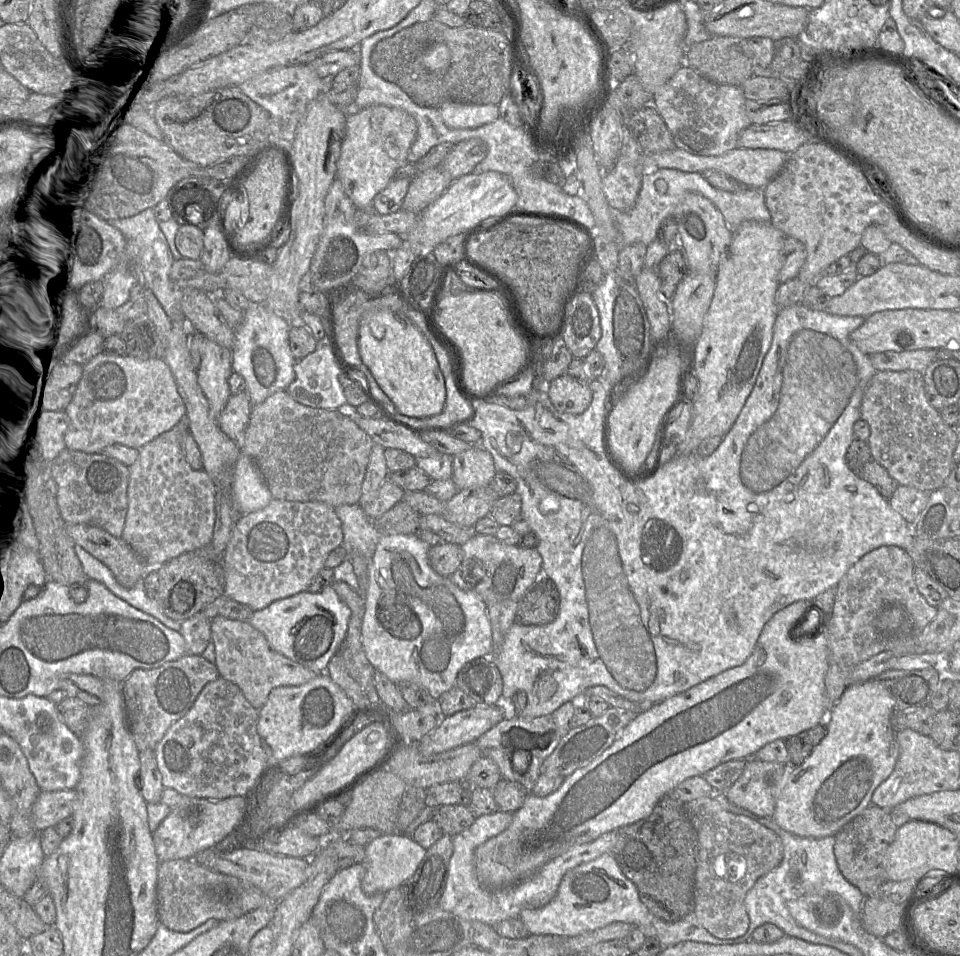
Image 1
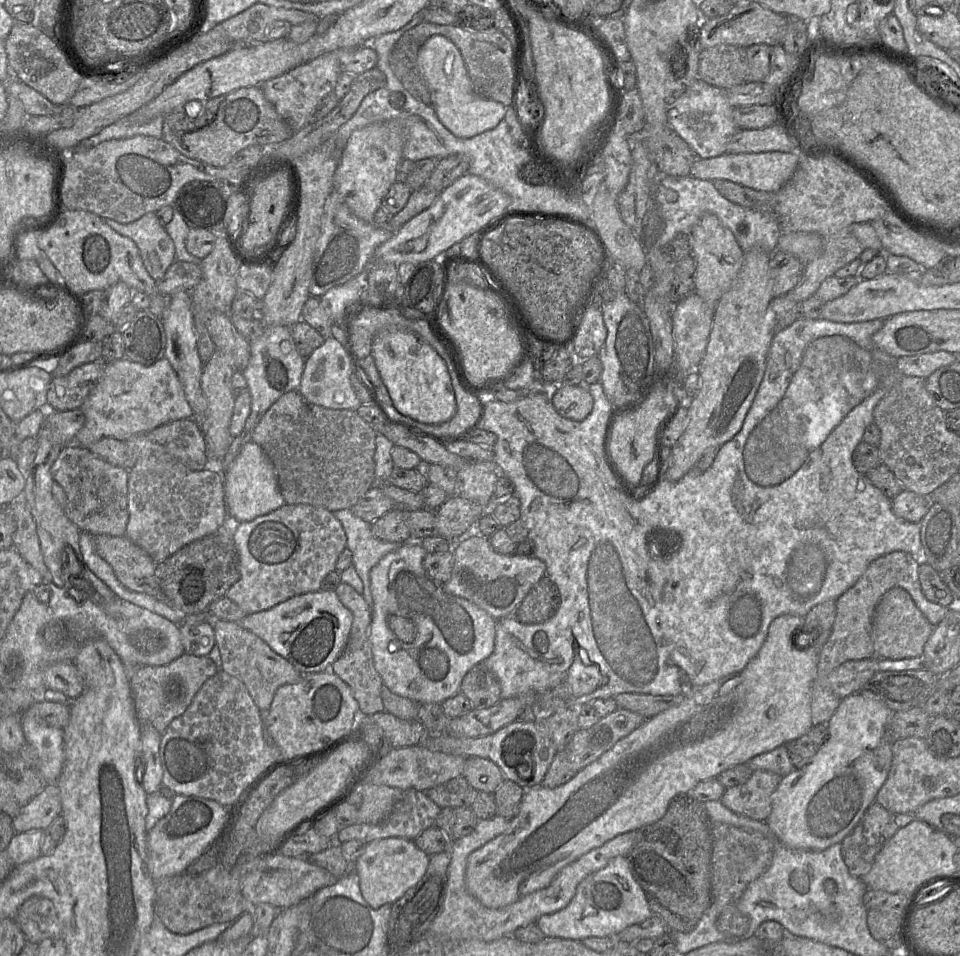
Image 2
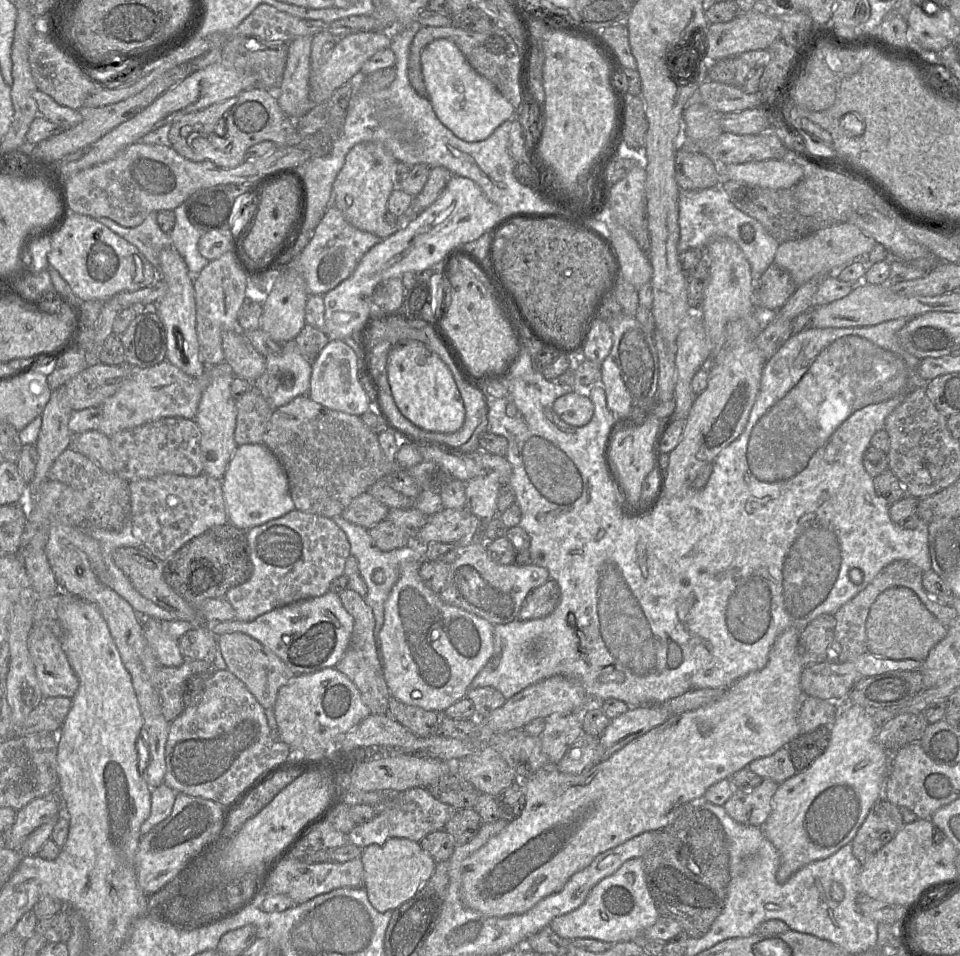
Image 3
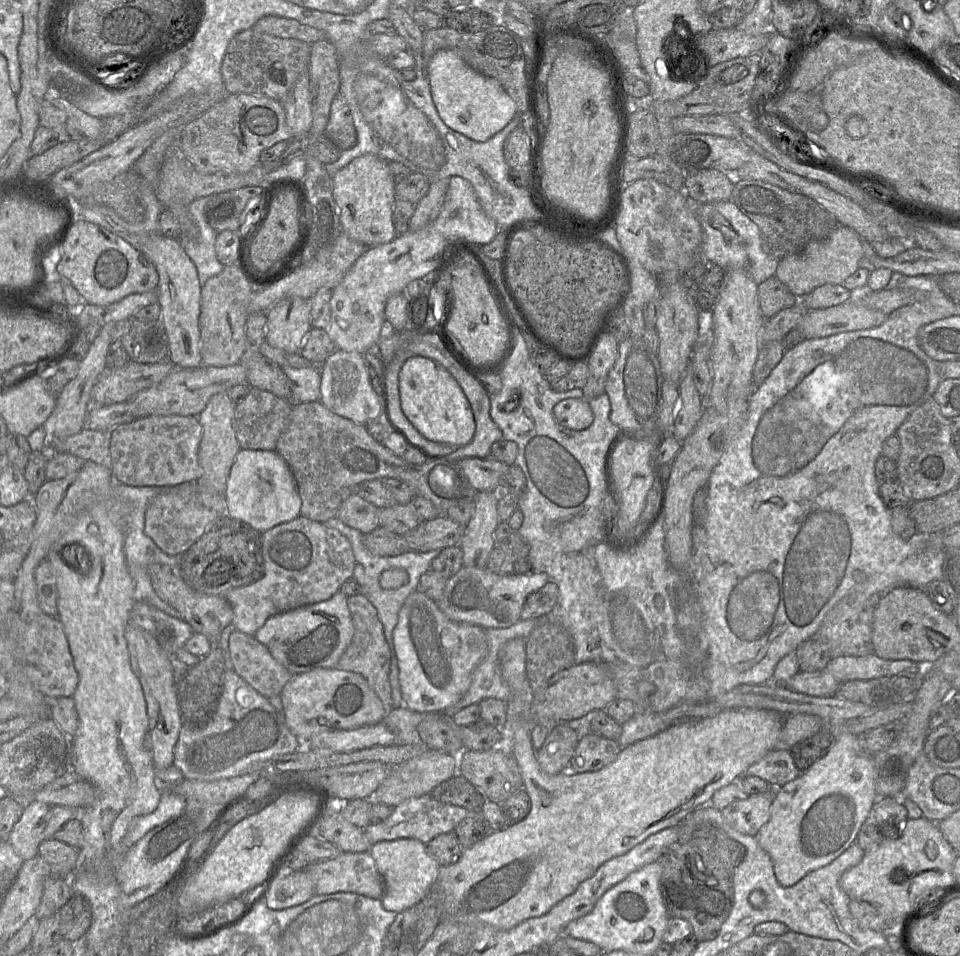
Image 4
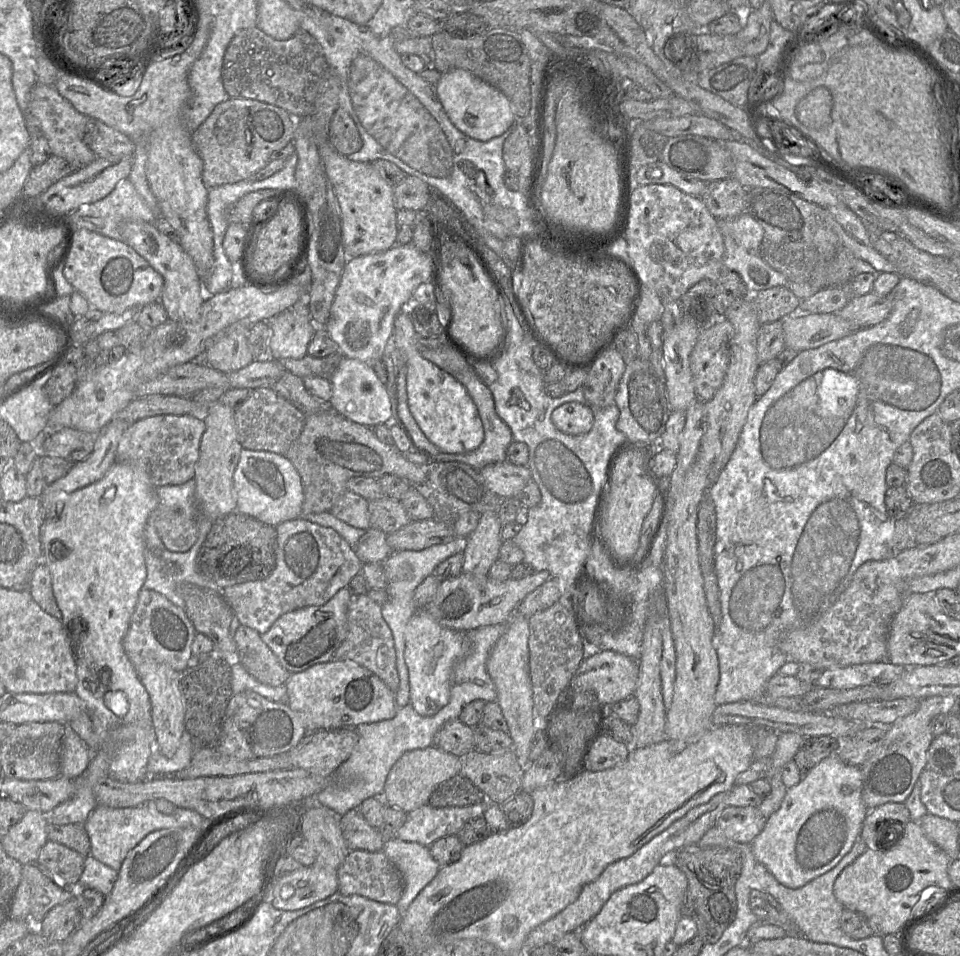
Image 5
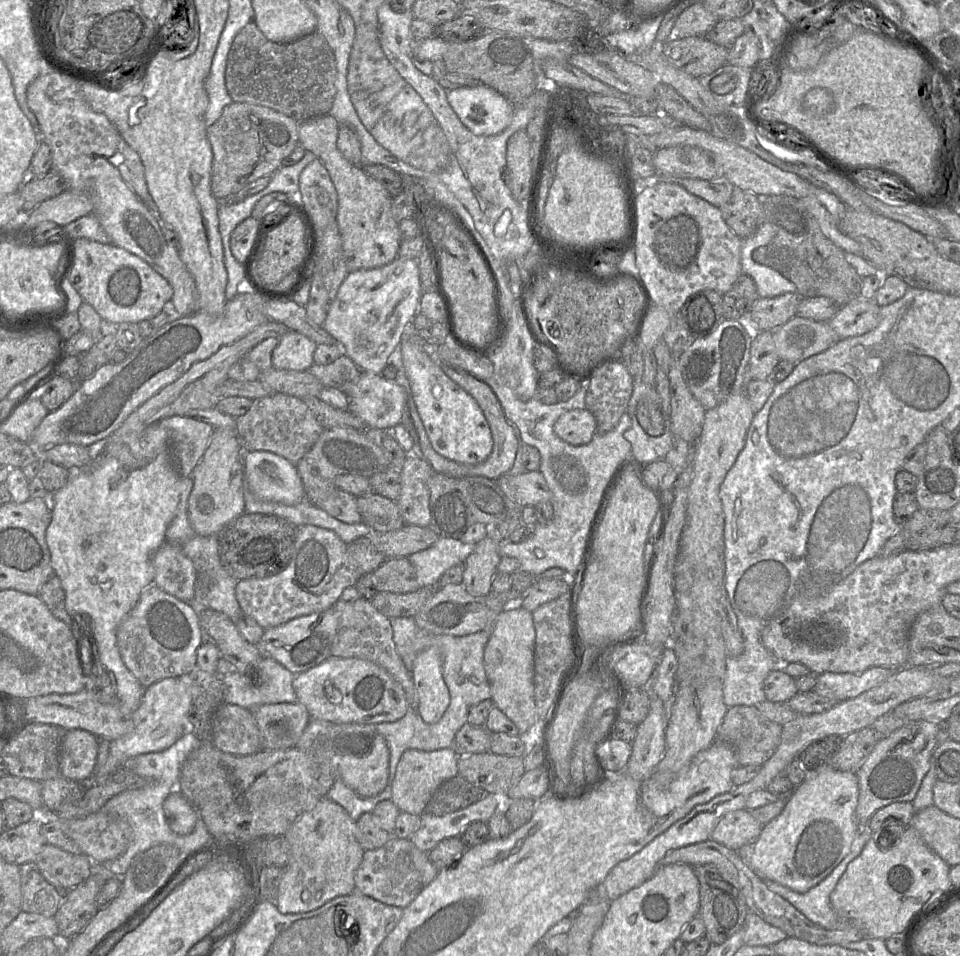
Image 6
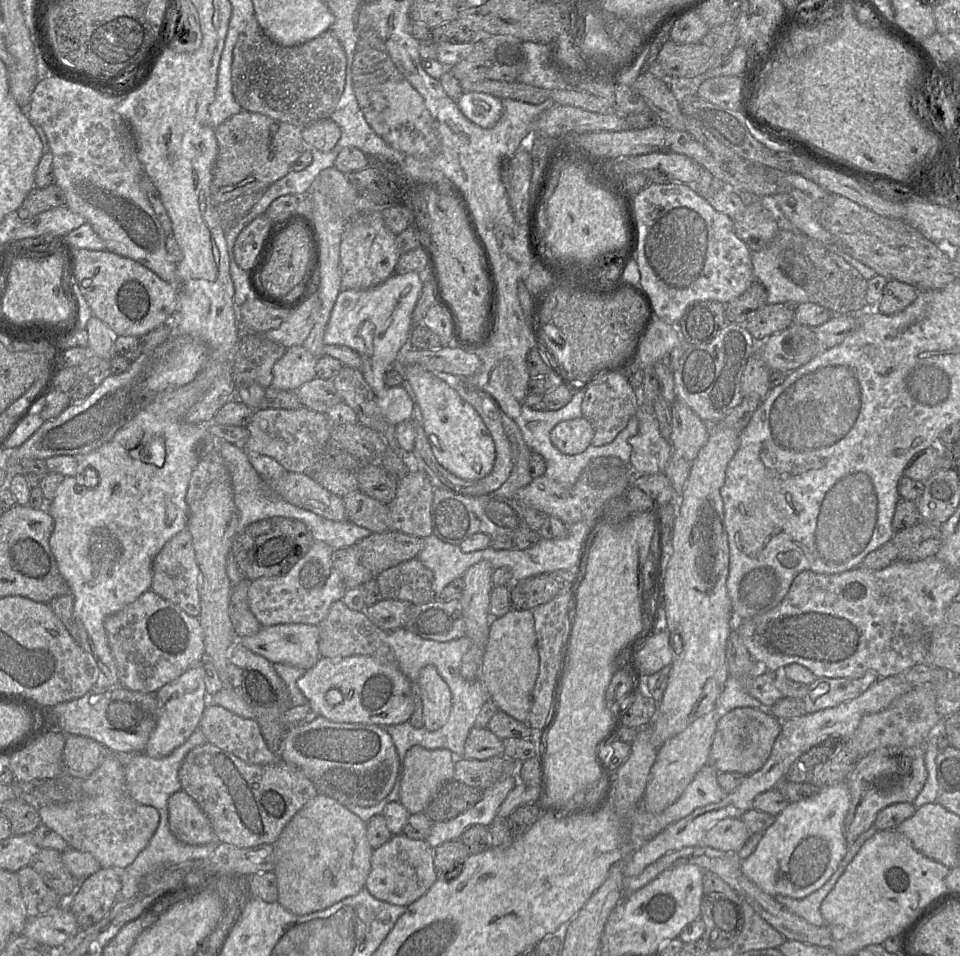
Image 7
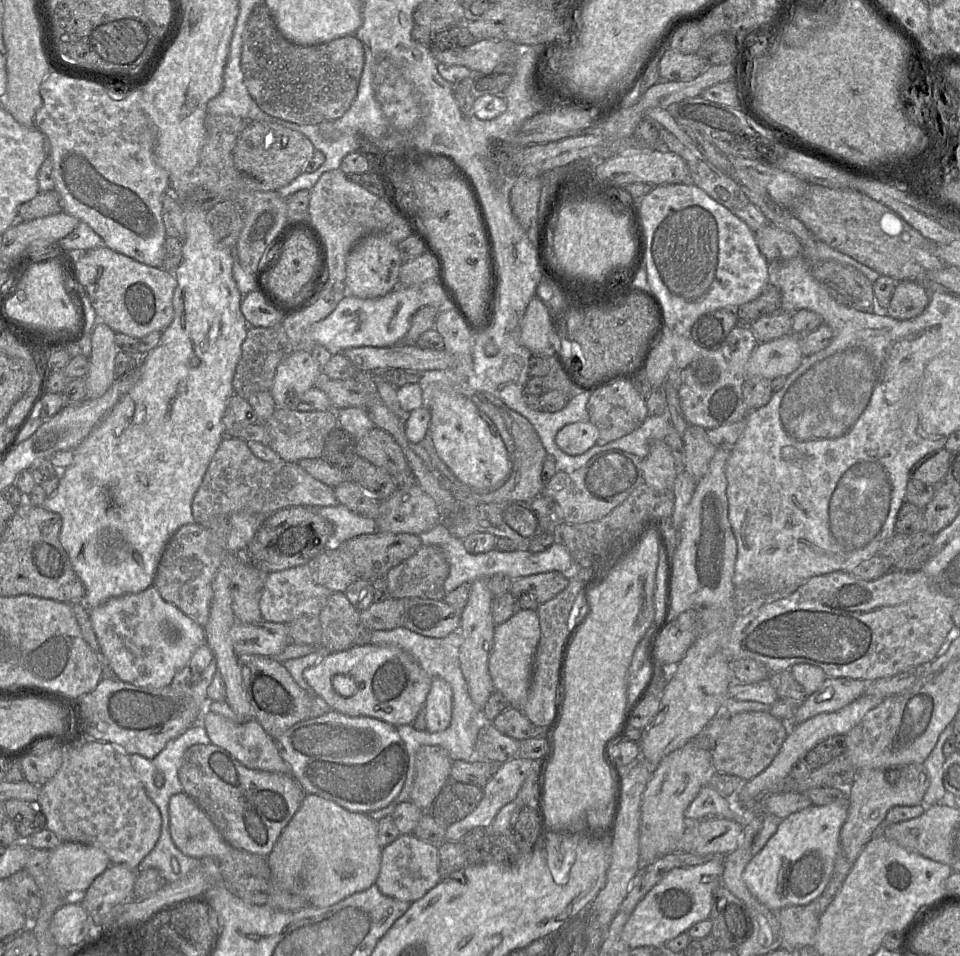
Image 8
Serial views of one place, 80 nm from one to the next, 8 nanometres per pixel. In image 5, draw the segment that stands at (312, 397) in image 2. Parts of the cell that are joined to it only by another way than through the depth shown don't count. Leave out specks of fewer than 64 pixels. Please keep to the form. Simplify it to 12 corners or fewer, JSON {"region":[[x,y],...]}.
{"region":[[344,357],[330,382],[336,413],[390,424],[386,386],[367,363]]}

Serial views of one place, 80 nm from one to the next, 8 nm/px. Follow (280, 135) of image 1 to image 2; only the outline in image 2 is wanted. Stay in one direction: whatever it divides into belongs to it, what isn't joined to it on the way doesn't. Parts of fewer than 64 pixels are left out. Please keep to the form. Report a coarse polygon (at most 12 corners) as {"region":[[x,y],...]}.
{"region":[[327,52],[263,82],[265,98],[296,133],[342,73]]}

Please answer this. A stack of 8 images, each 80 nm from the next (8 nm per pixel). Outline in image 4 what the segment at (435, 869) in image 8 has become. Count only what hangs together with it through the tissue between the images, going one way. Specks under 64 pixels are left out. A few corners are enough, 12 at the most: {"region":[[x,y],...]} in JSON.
{"region":[[342,852],[304,870],[316,895],[380,900],[383,879],[369,852]]}

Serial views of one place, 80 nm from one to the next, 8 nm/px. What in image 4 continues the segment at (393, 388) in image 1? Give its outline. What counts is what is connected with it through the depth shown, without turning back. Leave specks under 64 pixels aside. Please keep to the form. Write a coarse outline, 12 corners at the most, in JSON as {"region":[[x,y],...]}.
{"region":[[413,356],[401,408],[428,440],[471,442],[474,415],[454,377]]}

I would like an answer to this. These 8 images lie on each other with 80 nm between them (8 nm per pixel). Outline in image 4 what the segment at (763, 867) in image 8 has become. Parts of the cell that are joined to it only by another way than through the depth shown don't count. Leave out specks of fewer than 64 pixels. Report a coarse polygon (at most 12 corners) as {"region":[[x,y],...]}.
{"region":[[861,736],[775,788],[756,838],[782,886],[856,841],[879,799]]}

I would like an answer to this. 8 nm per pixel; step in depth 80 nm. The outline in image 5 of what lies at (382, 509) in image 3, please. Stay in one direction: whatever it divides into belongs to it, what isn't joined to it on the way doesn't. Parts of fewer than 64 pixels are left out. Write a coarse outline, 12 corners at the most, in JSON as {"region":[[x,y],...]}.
{"region":[[346,491],[329,512],[354,528],[371,528],[368,502]]}

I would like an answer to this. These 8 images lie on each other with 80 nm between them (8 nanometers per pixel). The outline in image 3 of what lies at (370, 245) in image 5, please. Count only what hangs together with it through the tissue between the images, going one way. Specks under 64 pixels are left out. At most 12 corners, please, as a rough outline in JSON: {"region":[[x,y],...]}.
{"region":[[356,144],[332,185],[332,202],[353,227],[381,240],[398,161],[380,144]]}

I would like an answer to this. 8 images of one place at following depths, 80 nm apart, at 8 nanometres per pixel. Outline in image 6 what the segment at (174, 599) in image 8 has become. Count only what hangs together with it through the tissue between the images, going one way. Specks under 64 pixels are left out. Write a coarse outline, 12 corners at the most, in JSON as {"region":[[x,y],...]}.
{"region":[[181,544],[155,552],[154,585],[185,603],[198,575]]}

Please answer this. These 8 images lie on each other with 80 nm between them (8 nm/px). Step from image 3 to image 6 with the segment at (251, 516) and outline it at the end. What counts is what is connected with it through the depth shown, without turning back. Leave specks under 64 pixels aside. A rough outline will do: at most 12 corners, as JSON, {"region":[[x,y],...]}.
{"region":[[243,452],[245,487],[266,501],[305,500],[295,465]]}

